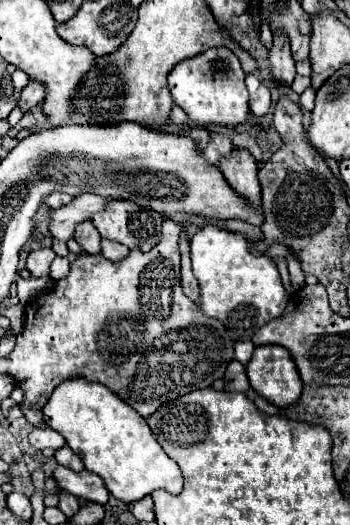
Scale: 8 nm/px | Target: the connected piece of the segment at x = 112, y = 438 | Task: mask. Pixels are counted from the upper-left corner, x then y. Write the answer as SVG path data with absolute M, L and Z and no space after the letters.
M65 380L43 406L43 414L45 424L67 440L67 446L81 456L89 472L99 474L105 480L107 490L117 500L131 504L153 490L167 490L173 496L183 490L179 466L157 444L147 422L131 406L109 392L109 388L87 384L83 380Z

